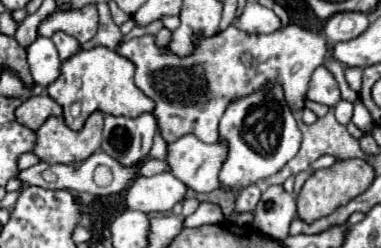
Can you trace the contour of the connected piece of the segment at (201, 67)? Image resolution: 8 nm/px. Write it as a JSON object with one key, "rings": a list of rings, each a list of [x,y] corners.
{"rings":[[[230,25],[226,31],[216,33],[212,37],[196,37],[196,45],[198,45],[196,51],[188,57],[178,57],[170,49],[156,47],[154,35],[130,39],[118,47],[118,53],[136,65],[136,75],[134,75],[136,87],[156,103],[154,117],[158,119],[158,129],[162,131],[166,143],[172,143],[188,133],[194,133],[204,143],[214,143],[218,139],[220,117],[228,107],[228,103],[238,97],[254,93],[266,81],[278,81],[282,85],[286,101],[290,103],[292,109],[304,107],[310,75],[314,73],[316,67],[322,65],[328,53],[328,41],[324,33],[308,31],[298,25],[288,25],[286,29],[280,29],[270,35],[248,35],[236,29],[234,25]]]}

